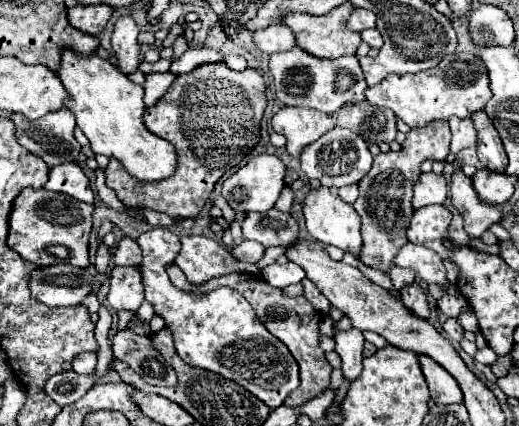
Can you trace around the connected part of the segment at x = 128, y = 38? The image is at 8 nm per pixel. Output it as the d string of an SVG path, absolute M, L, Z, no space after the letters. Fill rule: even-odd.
M122 16L112 34L112 50L116 56L116 66L124 74L134 74L140 66L140 46L138 46L138 26L132 16Z

